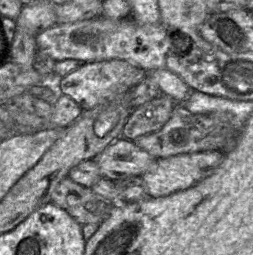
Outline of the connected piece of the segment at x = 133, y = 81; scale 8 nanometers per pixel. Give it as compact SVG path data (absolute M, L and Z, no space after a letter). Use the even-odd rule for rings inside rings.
M123 59L85 62L60 79L63 95L68 95L84 110L92 109L120 97L141 83L146 71Z

